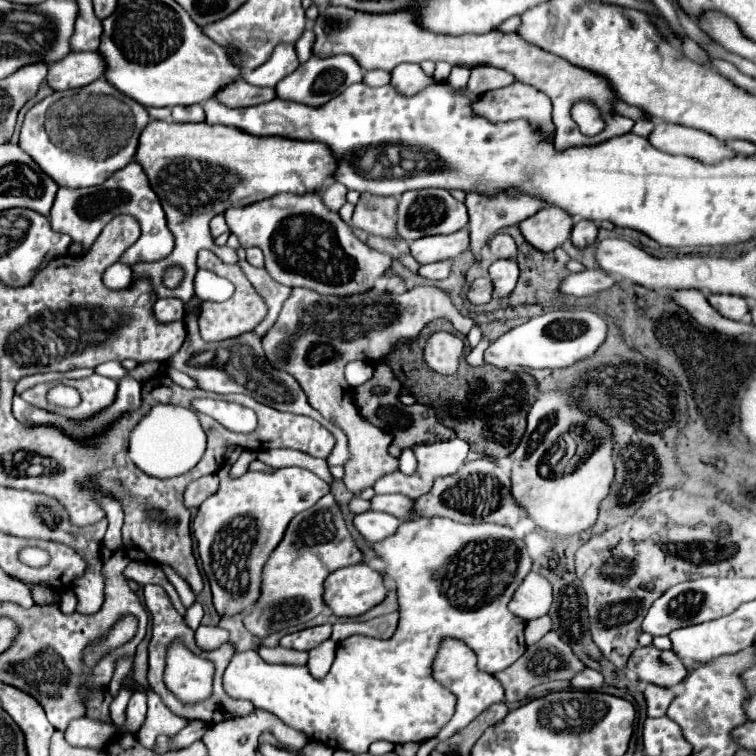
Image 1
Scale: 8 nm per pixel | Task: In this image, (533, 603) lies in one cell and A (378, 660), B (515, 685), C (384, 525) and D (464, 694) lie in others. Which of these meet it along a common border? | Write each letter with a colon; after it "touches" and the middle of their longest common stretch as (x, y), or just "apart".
A: touches (509, 602)
B: touches (536, 617)
C: apart
D: apart

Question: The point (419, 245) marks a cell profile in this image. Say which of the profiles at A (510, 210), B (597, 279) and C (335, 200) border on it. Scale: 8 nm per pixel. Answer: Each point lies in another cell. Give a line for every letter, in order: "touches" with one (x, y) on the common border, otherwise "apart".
A: touches (469, 237)
B: apart
C: apart

